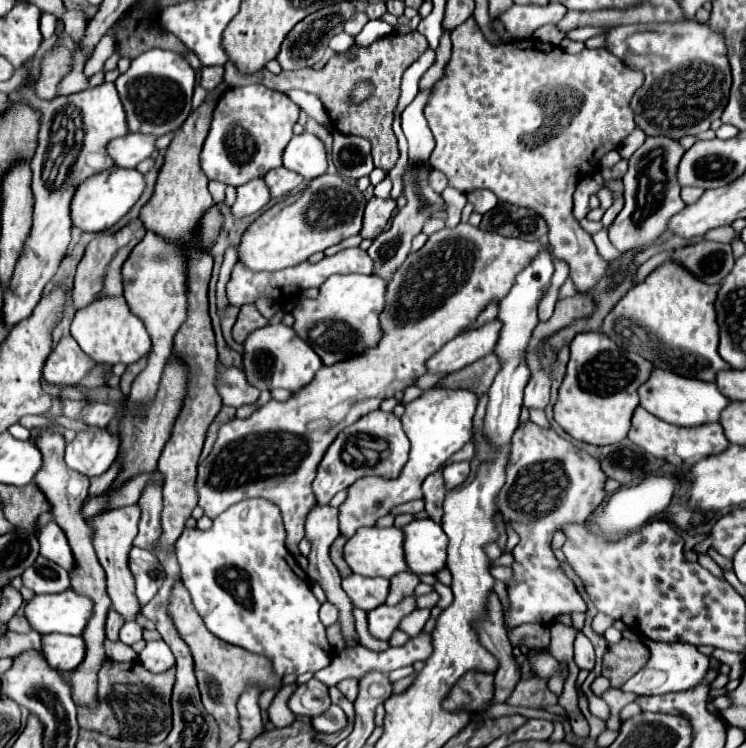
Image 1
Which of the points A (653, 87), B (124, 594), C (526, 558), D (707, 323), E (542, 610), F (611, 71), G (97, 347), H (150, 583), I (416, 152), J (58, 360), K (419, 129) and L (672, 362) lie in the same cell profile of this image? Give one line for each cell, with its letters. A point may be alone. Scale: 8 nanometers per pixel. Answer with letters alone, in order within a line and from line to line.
A
B
C E
D L
F
G
H
I K
J

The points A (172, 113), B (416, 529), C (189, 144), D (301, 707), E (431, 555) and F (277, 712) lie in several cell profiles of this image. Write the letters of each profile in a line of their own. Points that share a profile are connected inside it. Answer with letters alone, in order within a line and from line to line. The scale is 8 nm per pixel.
A
B E
C
D
F

